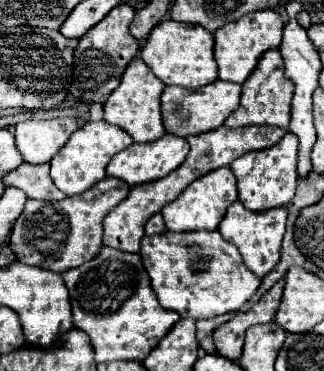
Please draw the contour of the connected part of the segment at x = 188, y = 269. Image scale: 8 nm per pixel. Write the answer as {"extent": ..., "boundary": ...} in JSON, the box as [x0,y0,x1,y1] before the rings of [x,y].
{"extent":[141,230,261,318],"boundary":[[[197,230],[197,232],[161,232],[153,236],[143,236],[141,240],[141,260],[143,266],[151,278],[151,286],[165,310],[173,310],[183,318],[213,318],[221,316],[227,312],[237,312],[259,288],[261,280],[243,264],[243,258],[239,250],[229,244],[219,230],[207,232],[207,230]]]}

